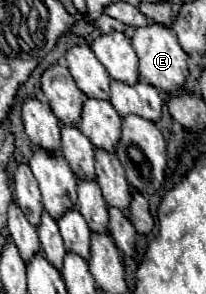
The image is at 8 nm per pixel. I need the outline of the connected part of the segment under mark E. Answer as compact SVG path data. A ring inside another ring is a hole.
M151 23L149 27L139 27L139 29L135 29L135 33L131 37L131 45L139 57L139 77L145 83L149 83L169 95L183 89L185 79L189 75L187 55L181 49L181 45L177 43L177 35L173 35L171 29L157 25L157 23Z

